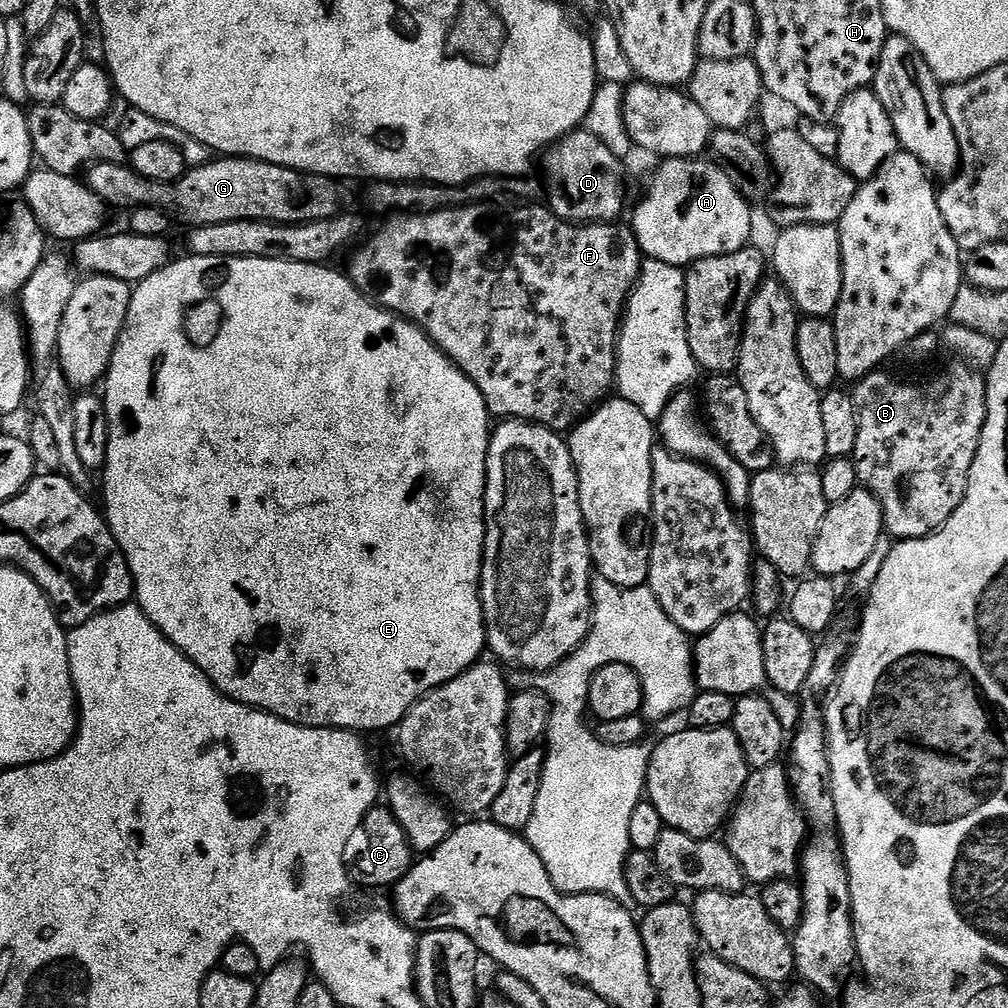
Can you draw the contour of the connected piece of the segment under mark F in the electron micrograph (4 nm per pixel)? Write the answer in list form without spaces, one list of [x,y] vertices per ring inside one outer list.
[[[491,203],[468,204],[464,208],[447,208],[441,212],[389,215],[385,219],[388,221],[351,253],[352,261],[346,267],[346,275],[355,288],[363,292],[372,303],[395,312],[405,320],[411,320],[416,327],[421,328],[468,380],[478,386],[493,417],[527,420],[530,424],[540,424],[543,428],[564,434],[575,428],[597,405],[607,401],[613,391],[616,383],[616,342],[624,318],[624,308],[640,278],[642,253],[631,227],[624,225],[623,228],[623,223],[620,222],[574,224],[557,216],[551,207],[545,206],[520,208],[513,214],[512,221],[500,228],[500,216],[492,208],[495,207]]]

